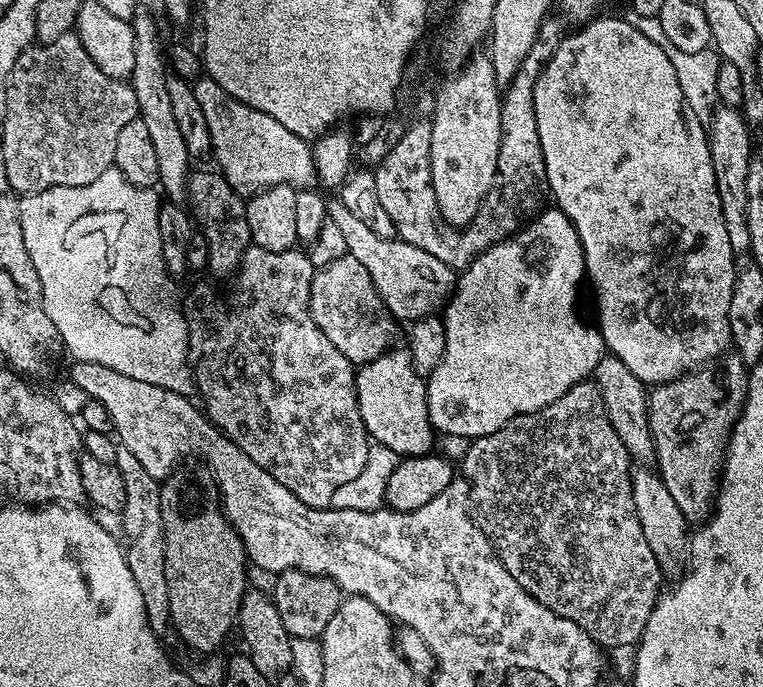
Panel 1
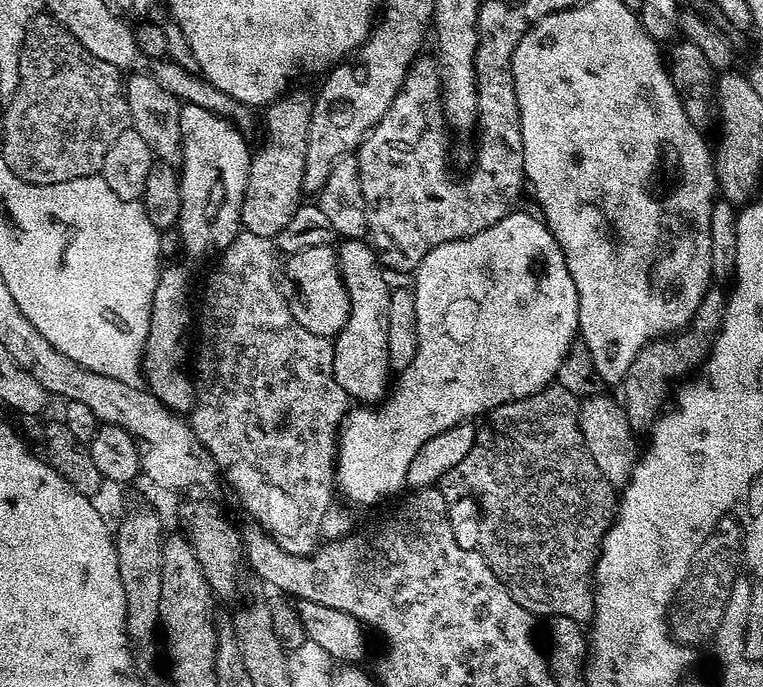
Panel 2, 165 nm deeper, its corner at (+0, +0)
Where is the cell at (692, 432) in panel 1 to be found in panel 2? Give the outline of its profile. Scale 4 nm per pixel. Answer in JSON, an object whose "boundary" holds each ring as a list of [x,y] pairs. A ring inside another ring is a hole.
{"boundary":[[[710,290],[704,295],[687,328],[667,338],[652,340],[640,351],[638,358],[634,358],[630,370],[622,381],[624,412],[633,430],[651,429],[657,416],[661,415],[662,409],[669,403],[668,380],[683,381],[689,374],[695,373],[712,353],[728,305],[725,293],[716,291]]]}

